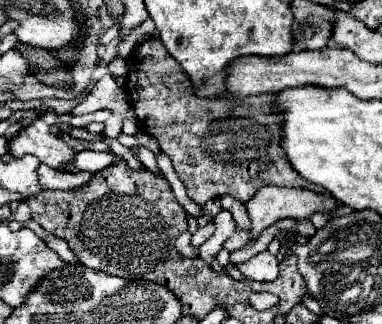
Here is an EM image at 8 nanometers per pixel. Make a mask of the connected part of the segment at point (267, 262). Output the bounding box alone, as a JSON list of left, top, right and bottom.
[236,250,278,282]

